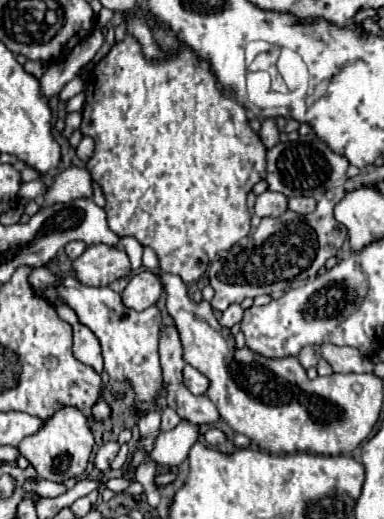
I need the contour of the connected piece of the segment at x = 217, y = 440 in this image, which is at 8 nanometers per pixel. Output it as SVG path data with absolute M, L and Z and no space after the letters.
M208 428L204 432L204 440L206 440L208 446L218 446L218 444L222 444L226 440L226 436L224 436L224 432L220 428Z

